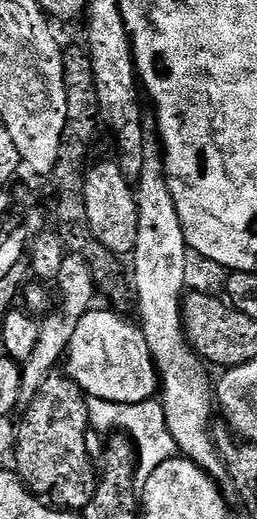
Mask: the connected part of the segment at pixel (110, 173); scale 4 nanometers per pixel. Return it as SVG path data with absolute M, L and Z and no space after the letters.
M116 160L101 161L85 173L84 213L88 234L116 257L130 256L138 238L138 205L130 182L125 180Z

